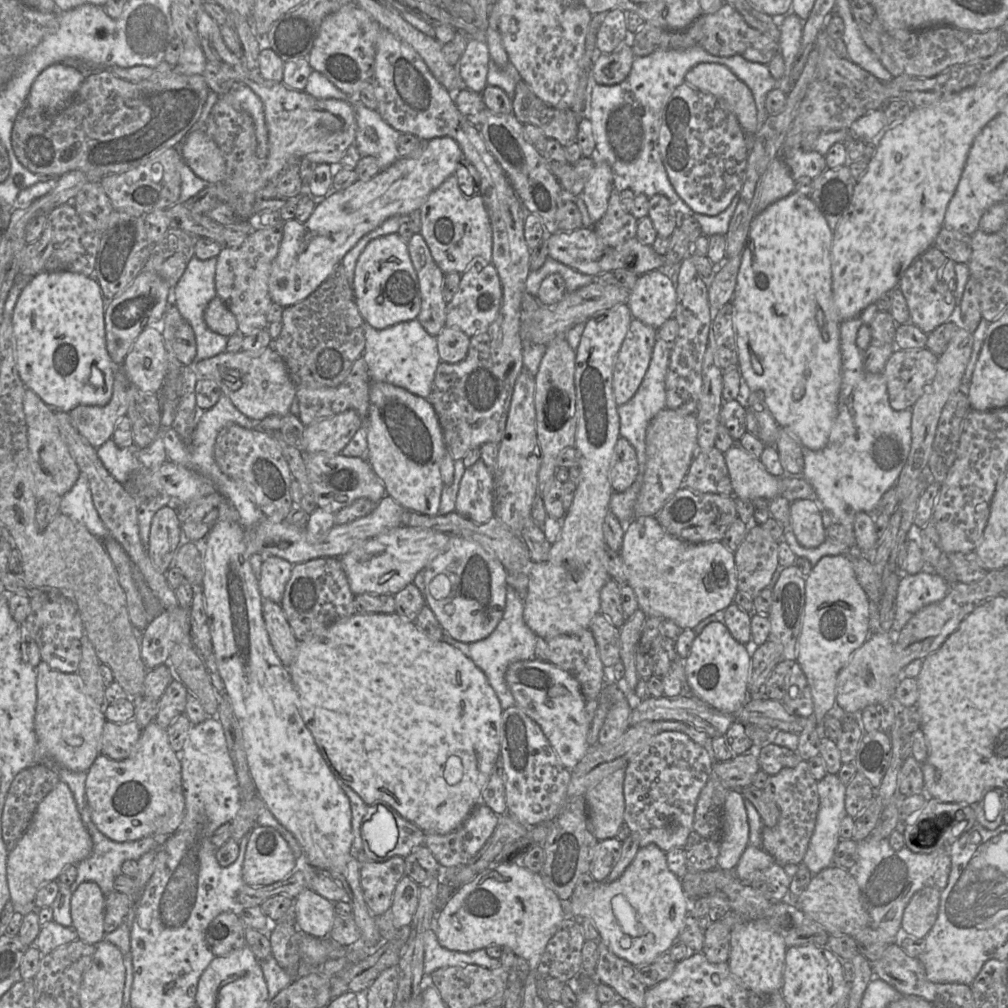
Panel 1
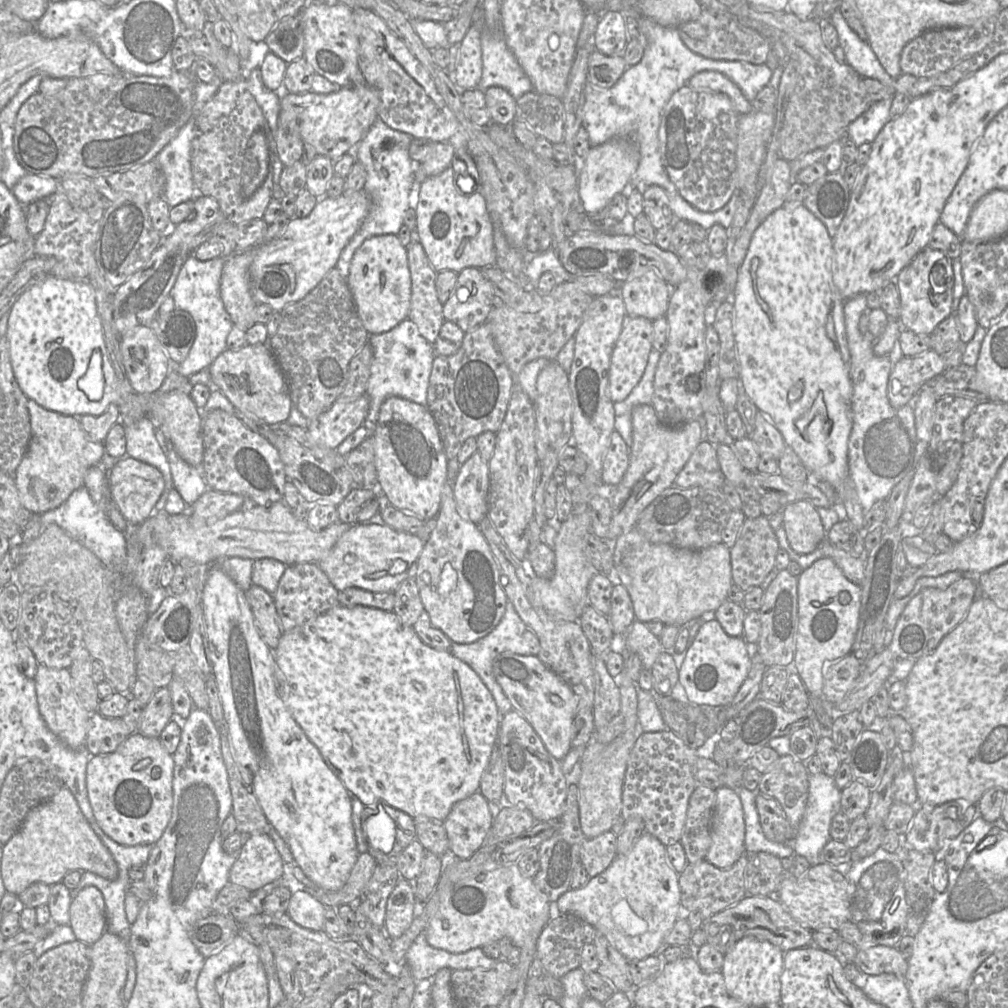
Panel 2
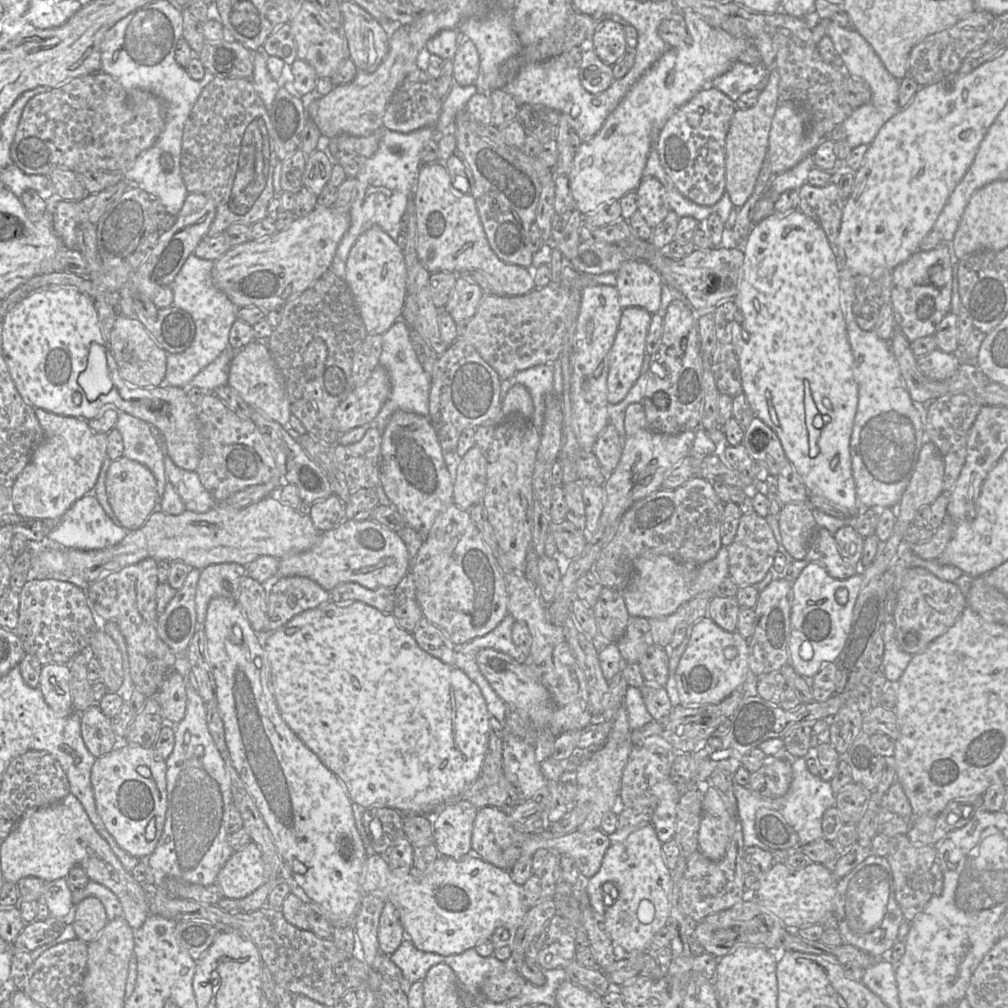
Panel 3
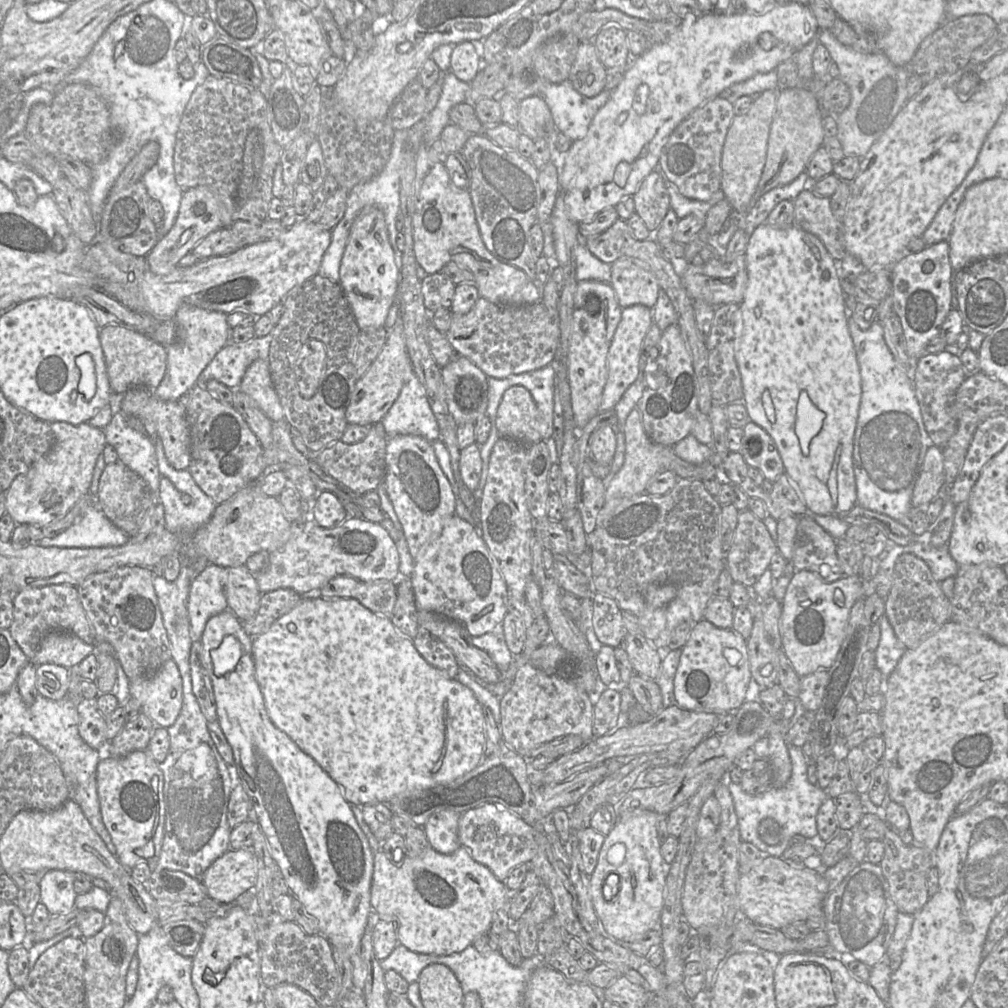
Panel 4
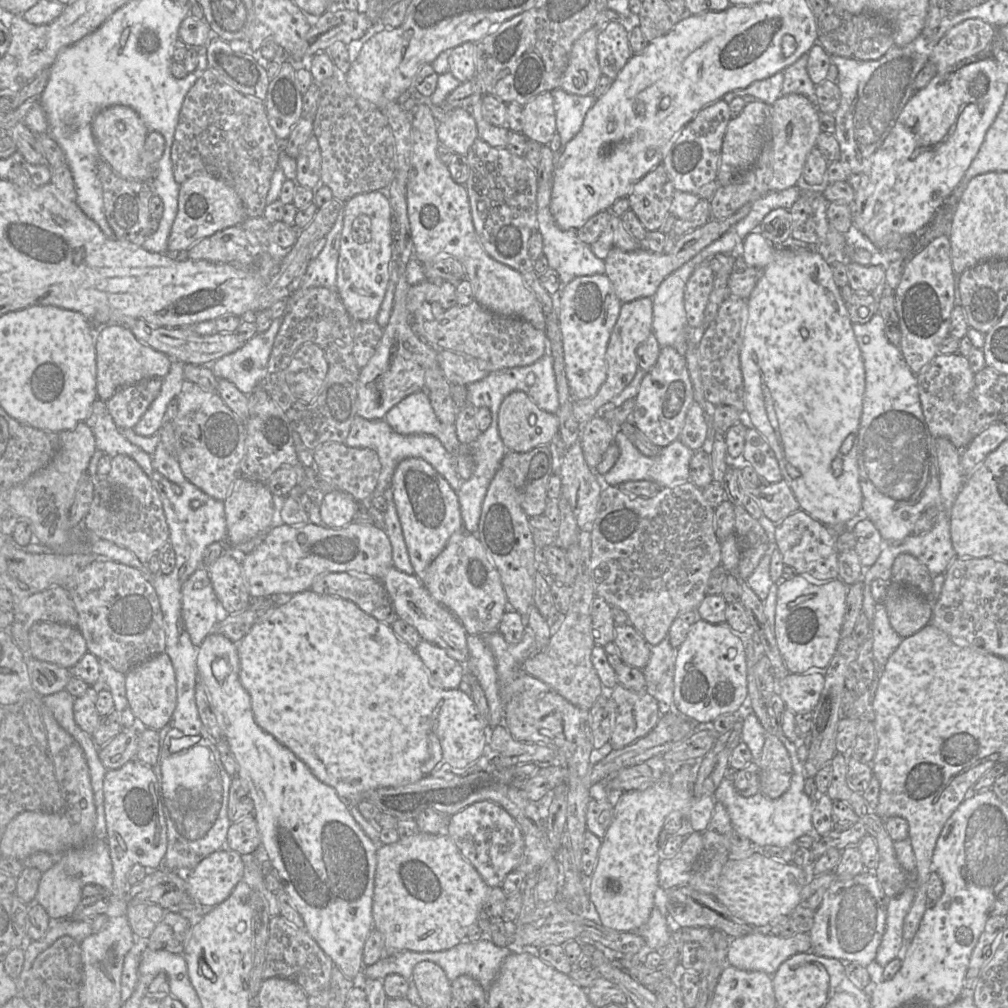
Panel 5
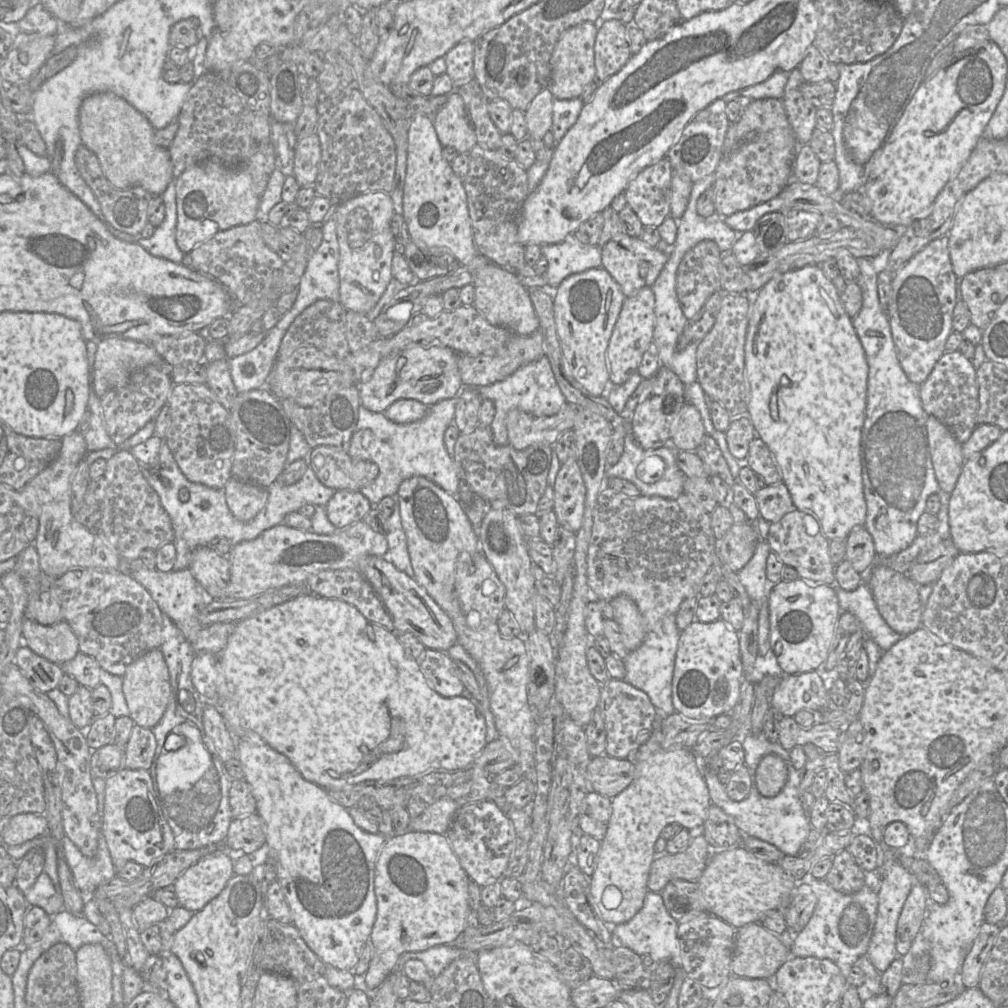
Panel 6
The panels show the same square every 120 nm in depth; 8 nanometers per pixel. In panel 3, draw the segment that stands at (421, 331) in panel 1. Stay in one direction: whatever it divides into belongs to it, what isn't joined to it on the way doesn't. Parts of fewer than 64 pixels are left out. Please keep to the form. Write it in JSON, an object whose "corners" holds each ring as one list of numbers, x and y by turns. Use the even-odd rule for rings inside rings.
{"corners":[[397,319,393,325,382,334,382,352,379,365,388,373,391,382,391,394,372,425,382,434,392,415,397,410,415,413,429,417,429,392,432,377,429,376,420,364,410,339,410,327,404,319]]}

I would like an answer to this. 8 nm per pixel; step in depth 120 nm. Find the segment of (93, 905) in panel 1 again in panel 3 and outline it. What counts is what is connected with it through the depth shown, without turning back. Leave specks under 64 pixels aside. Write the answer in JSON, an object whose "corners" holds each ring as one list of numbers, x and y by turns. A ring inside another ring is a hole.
{"corners":[[86,897,74,907,72,925,76,938,87,944,99,936,107,923,105,907,96,897]]}

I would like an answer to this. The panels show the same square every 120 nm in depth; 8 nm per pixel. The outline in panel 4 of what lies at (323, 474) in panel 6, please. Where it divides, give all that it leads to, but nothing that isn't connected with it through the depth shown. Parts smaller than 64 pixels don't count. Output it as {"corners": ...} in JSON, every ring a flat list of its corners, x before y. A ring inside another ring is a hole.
{"corners":[[377,422,371,426,368,435,361,442,346,444,341,440,335,441,315,454,315,462,341,486,357,495,363,495,368,491,376,491,384,480,387,442,384,426]]}

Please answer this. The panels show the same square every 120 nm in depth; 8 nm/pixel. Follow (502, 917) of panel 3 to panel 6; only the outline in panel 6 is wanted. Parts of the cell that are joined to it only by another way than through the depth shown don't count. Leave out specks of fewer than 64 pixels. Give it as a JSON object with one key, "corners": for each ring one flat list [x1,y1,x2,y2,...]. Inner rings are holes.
{"corners":[[410,831,388,837,375,868,377,916,370,934,373,956,365,973,368,988,379,988,402,954,452,943,464,932,470,881,446,835]]}

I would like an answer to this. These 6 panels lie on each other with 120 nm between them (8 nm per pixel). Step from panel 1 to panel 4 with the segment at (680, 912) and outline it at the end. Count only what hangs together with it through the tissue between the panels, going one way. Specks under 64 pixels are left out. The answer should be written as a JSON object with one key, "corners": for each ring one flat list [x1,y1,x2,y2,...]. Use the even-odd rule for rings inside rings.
{"corners":[[634,810,629,816,619,817,614,828,605,837,597,866,590,876,591,900,595,912,605,931,618,940,633,942,646,932,659,929,666,877,670,866,666,864,661,854,661,843,657,836,659,818,661,818,661,815,649,810],[611,874,619,877,618,880,614,878,614,884,618,883,618,893,614,898,611,898,611,893,608,895,606,886,606,879]]}

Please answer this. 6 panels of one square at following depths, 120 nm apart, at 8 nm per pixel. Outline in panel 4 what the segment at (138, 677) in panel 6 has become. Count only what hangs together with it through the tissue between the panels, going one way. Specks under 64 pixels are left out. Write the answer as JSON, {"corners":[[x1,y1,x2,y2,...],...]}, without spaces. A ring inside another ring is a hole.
{"corners":[[167,660,158,671,147,678,130,681,130,695,138,702,141,712,149,717,156,727,172,726,183,702,182,678,174,660]]}

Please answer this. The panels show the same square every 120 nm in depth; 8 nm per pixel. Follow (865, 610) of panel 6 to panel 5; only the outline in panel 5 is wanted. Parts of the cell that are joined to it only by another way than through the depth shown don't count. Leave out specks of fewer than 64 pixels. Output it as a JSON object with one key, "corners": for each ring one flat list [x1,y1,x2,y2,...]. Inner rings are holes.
{"corners":[[876,604,872,634,872,660,886,667,890,657,901,644,902,637,892,628,884,604]]}

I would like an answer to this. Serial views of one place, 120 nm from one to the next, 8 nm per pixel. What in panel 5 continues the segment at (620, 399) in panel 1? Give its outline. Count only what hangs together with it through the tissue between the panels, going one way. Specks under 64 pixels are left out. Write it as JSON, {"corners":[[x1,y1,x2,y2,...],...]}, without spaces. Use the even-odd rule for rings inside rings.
{"corners":[[642,297,622,303,619,317,613,327,606,350,606,381,593,398,573,400,573,415,581,425,584,425,597,415,602,415,601,413,606,407,613,406,611,404,612,400,631,383,639,369,637,349,651,333,653,333,652,298]]}

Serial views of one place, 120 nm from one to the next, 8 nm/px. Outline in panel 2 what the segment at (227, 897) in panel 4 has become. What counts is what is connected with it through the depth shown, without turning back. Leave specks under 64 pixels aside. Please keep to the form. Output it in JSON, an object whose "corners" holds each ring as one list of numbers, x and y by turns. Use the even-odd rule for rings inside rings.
{"corners":[[267,833,250,834,229,872,229,882,255,893,284,874,284,862]]}

